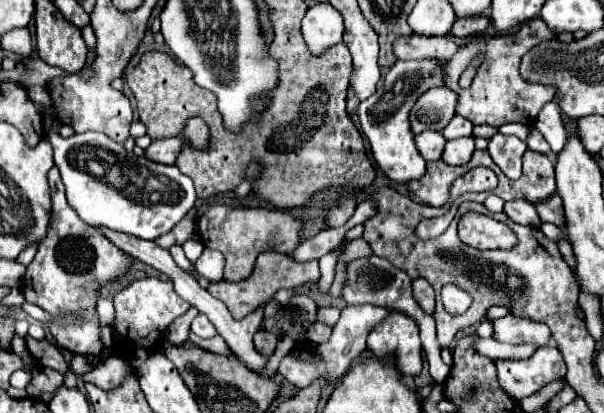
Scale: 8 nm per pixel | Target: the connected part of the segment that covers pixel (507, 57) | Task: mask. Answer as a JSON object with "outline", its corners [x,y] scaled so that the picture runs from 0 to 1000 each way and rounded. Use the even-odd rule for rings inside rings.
{"outline":[[[896,41],[879,46],[876,56],[869,56],[866,65],[859,65],[859,75],[846,75],[839,85],[820,85],[810,94],[793,94],[793,99],[776,99],[767,104],[767,123],[760,123],[760,133],[753,133],[753,143],[747,143],[737,157],[737,206],[757,225],[757,254],[753,254],[753,274],[773,283],[783,303],[816,303],[816,308],[829,308],[836,298],[869,298],[879,303],[892,274],[892,264],[916,240],[919,215],[916,211],[899,211],[899,206],[886,206],[886,201],[873,201],[869,191],[863,191],[859,182],[859,148],[866,138],[869,123],[876,123],[879,114],[886,114],[886,104],[906,99],[925,90],[925,99],[945,99],[949,85],[945,80],[929,80],[919,85],[919,75],[909,70],[906,56],[899,56]],[[800,128],[803,148],[790,162],[790,177],[780,196],[776,211],[760,211],[760,186],[763,177],[776,162],[780,143]]]}

